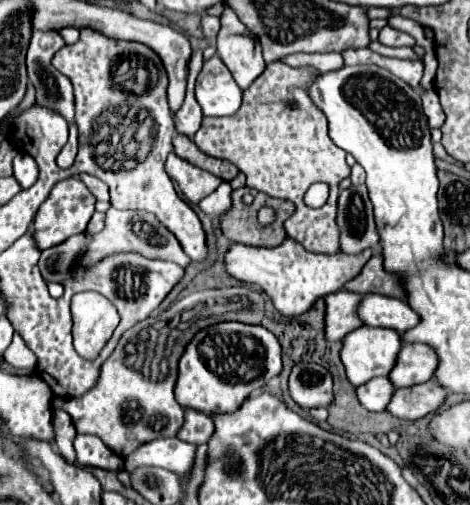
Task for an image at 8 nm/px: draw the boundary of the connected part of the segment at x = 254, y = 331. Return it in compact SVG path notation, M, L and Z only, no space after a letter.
M220 322L208 326L188 342L184 354L178 362L178 378L174 396L182 408L194 408L204 414L212 412L234 412L242 402L250 396L252 390L262 388L270 378L280 374L282 360L280 360L280 344L264 326L244 324L244 322Z

